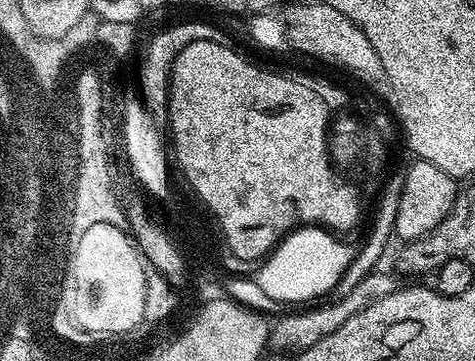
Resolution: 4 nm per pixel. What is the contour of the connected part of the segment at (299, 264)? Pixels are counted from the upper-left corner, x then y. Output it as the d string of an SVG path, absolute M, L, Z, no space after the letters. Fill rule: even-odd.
M303 226L288 233L260 265L261 270L255 274L257 283L268 296L280 304L286 304L286 302L303 302L299 304L305 304L308 303L305 302L307 300L328 295L330 290L336 286L337 280L344 275L346 268L352 263L357 253L354 245L351 246L337 238L340 237L319 226Z

